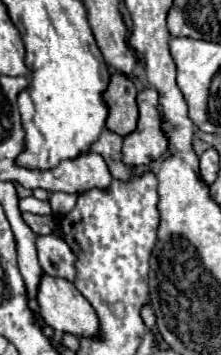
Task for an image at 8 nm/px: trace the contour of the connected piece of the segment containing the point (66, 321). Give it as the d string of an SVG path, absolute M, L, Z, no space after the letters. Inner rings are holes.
M42 275L38 283L38 293L36 293L40 317L44 319L46 325L50 325L58 333L72 333L76 337L82 335L98 335L98 315L94 315L94 309L90 303L86 303L86 297L74 287L72 281L62 279L62 277L52 277L52 275Z

